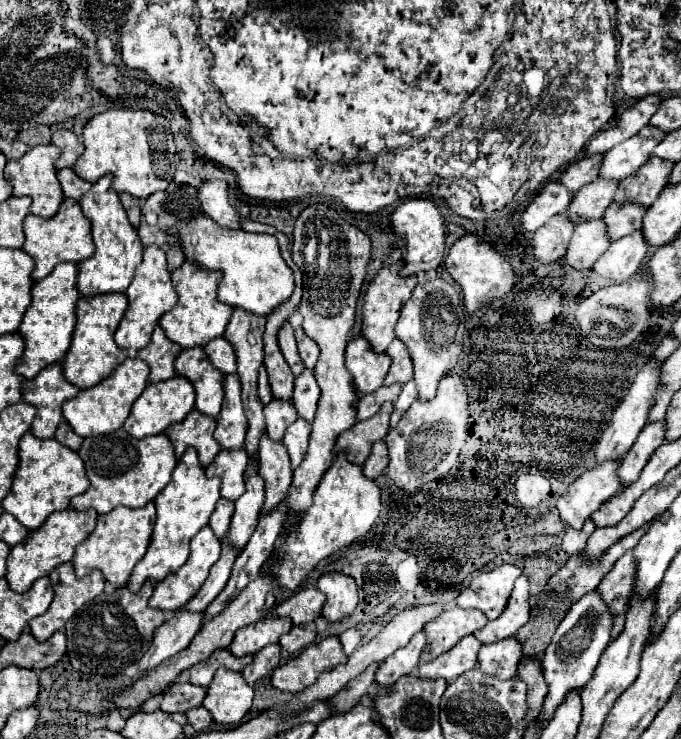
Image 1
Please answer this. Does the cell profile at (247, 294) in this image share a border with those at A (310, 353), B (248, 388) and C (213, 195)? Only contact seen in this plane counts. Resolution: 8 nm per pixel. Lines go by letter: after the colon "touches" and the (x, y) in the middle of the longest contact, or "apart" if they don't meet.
A: apart
B: touches (249, 311)
C: touches (219, 224)

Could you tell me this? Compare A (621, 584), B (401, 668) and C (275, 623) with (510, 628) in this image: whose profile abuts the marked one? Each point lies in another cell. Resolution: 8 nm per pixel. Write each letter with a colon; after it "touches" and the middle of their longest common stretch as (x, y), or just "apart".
A: apart
B: apart
C: apart

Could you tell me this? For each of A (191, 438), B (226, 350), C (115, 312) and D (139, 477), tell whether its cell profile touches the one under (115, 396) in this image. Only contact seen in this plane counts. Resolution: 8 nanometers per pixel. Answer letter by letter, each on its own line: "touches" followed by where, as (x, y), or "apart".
A: apart
B: apart
C: touches (107, 376)
D: touches (102, 433)

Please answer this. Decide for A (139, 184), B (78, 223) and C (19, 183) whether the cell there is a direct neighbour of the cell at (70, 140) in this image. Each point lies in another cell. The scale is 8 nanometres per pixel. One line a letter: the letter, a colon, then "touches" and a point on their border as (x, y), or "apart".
A: touches (81, 154)
B: apart
C: touches (59, 154)

